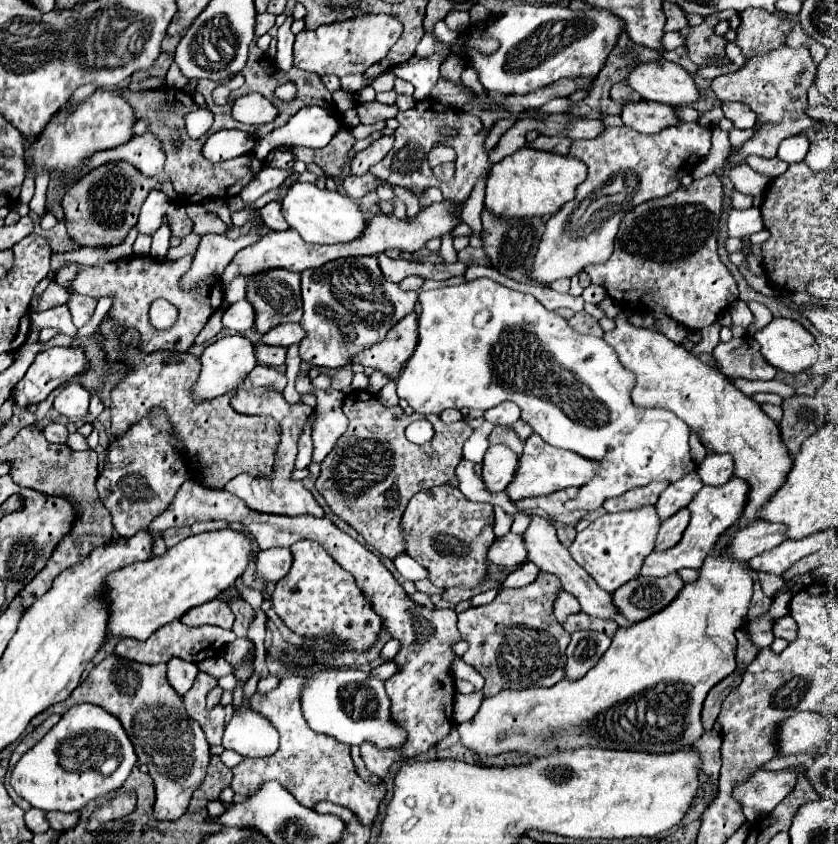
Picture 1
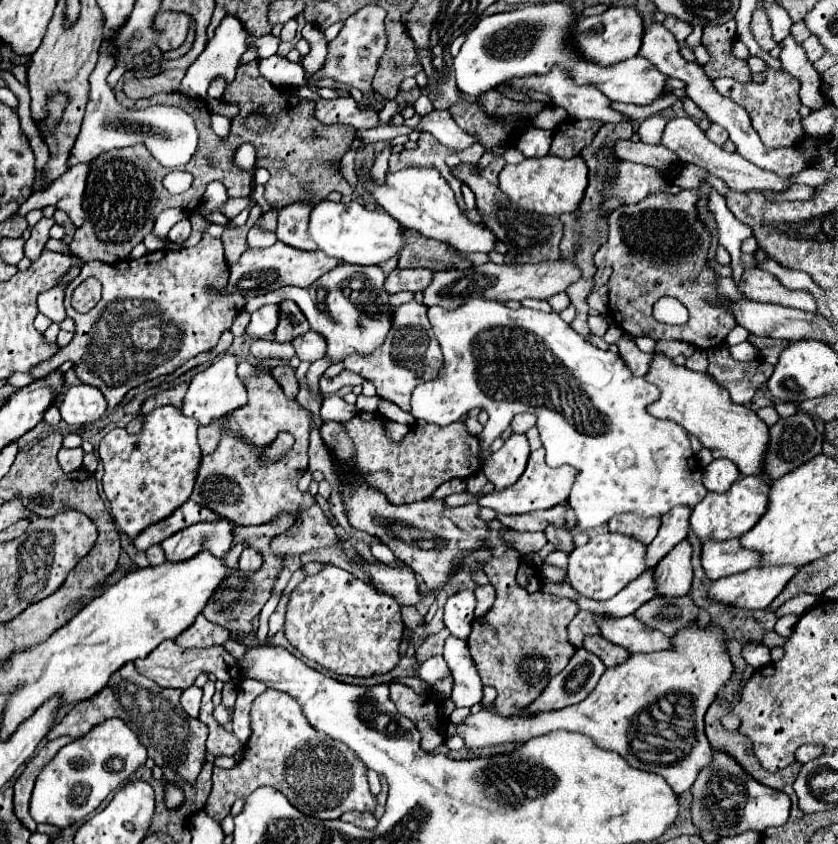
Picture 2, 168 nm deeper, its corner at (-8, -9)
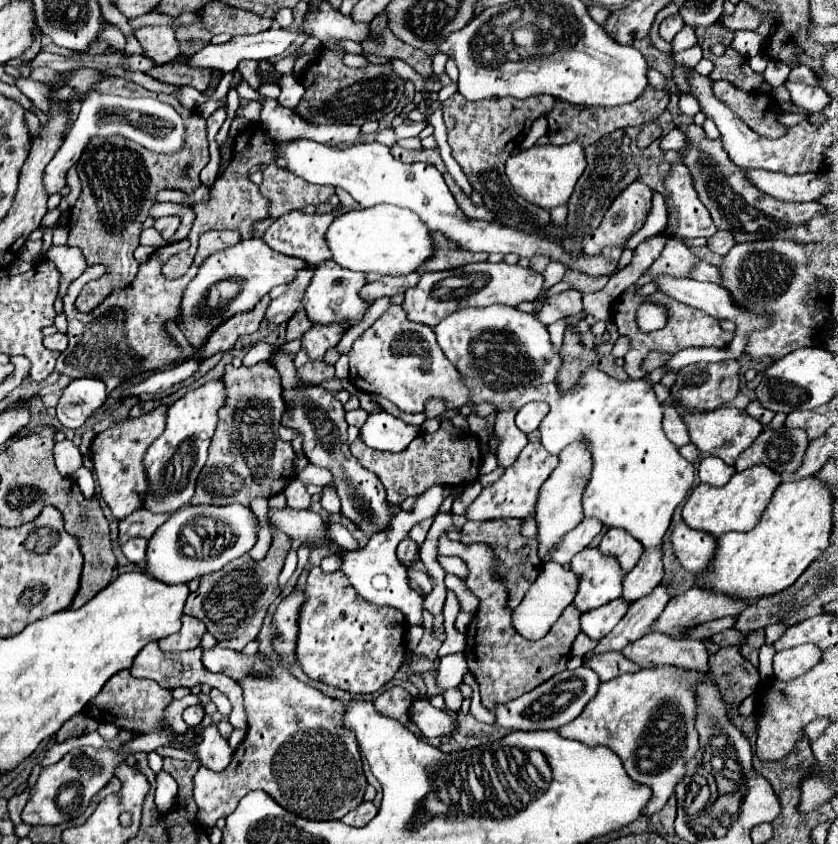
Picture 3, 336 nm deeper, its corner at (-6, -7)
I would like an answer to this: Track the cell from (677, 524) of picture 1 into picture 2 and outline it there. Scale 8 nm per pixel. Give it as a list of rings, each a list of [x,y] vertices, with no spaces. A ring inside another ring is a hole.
[[[683,539],[671,549],[671,553],[667,553],[667,557],[663,557],[663,561],[659,561],[659,565],[655,565],[655,581],[659,595],[679,597],[689,593],[693,579],[691,551],[691,543]]]

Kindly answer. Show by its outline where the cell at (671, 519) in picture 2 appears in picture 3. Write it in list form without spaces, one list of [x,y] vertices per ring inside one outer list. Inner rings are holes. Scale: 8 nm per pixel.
[[[661,547],[655,551],[645,551],[633,571],[629,571],[623,579],[623,593],[621,599],[625,603],[635,603],[637,599],[643,599],[663,581],[663,563],[661,563],[663,551]]]

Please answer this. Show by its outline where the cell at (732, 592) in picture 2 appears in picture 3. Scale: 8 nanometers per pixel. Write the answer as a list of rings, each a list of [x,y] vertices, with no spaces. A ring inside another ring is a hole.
[[[691,587],[687,589],[683,595],[677,595],[673,597],[665,611],[655,619],[655,623],[649,627],[651,633],[663,633],[667,637],[675,637],[675,639],[681,639],[687,635],[689,629],[701,625],[701,623],[707,623],[707,621],[713,621],[713,619],[721,619],[721,617],[727,617],[727,615],[739,615],[749,603],[741,601],[741,599],[731,599],[727,595],[719,595],[715,591],[707,591],[707,589],[697,589],[697,587]]]

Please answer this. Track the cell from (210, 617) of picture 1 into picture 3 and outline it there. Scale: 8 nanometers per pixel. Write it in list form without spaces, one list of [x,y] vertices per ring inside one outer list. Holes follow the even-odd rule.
[[[183,615],[181,617],[181,629],[161,641],[157,641],[159,649],[161,651],[189,651],[189,649],[195,649],[201,641],[201,635],[205,633],[205,625],[195,619],[195,617],[189,617],[189,615]]]

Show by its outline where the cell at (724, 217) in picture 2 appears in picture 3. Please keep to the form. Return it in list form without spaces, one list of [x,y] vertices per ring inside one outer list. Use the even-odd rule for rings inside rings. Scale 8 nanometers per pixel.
[[[671,165],[665,175],[665,203],[667,203],[667,229],[665,235],[677,237],[711,237],[717,227],[709,211],[699,201],[691,173],[685,165]]]

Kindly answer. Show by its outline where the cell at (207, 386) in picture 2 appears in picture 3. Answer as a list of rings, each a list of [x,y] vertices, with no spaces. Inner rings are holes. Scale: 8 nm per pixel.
[[[211,381],[199,389],[187,391],[167,409],[165,431],[147,449],[143,467],[147,473],[147,493],[143,507],[153,513],[173,513],[183,505],[189,505],[197,477],[207,461],[209,441],[217,427],[217,411],[225,401],[223,381]]]

